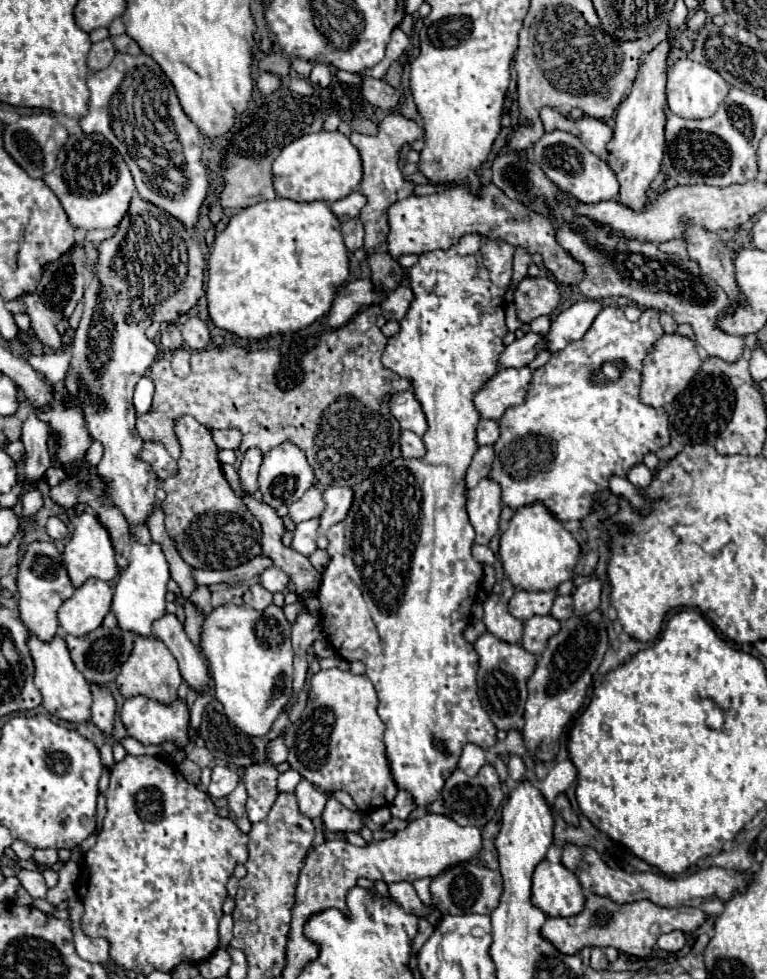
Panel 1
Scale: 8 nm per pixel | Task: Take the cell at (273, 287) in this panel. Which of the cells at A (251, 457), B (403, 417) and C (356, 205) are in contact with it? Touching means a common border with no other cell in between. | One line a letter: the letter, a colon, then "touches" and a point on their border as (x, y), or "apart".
A: apart
B: apart
C: touches (334, 213)

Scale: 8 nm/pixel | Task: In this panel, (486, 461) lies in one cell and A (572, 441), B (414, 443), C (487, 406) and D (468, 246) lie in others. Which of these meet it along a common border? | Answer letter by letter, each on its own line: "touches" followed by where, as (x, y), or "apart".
A: touches (493, 460)
B: apart
C: apart
D: touches (468, 468)

